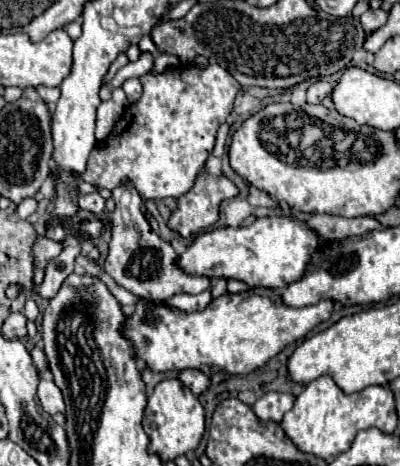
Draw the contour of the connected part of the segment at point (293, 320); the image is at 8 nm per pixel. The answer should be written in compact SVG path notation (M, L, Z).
M226 293L212 299L206 309L194 313L184 313L166 303L138 299L134 313L122 321L120 333L132 343L134 357L154 373L198 369L210 375L212 369L212 373L246 375L260 369L286 345L304 337L314 325L328 319L330 311L332 301L294 309L282 305L280 295L276 293L274 299L256 293Z

